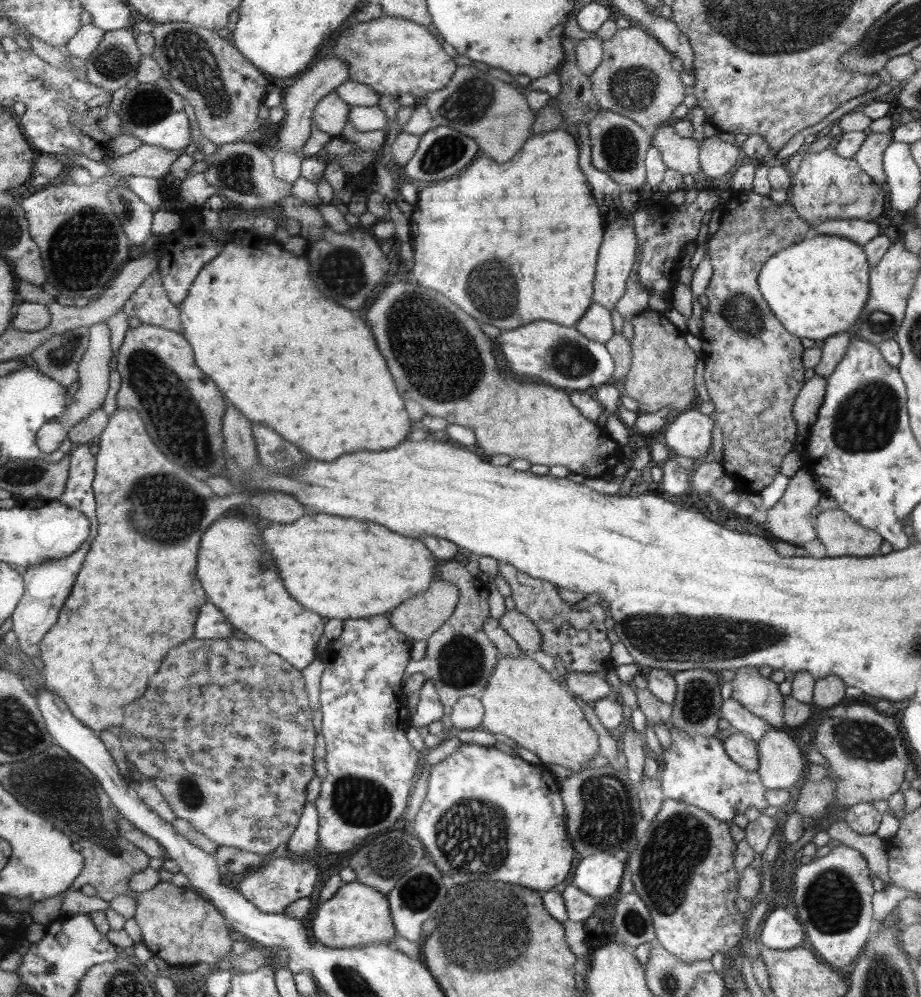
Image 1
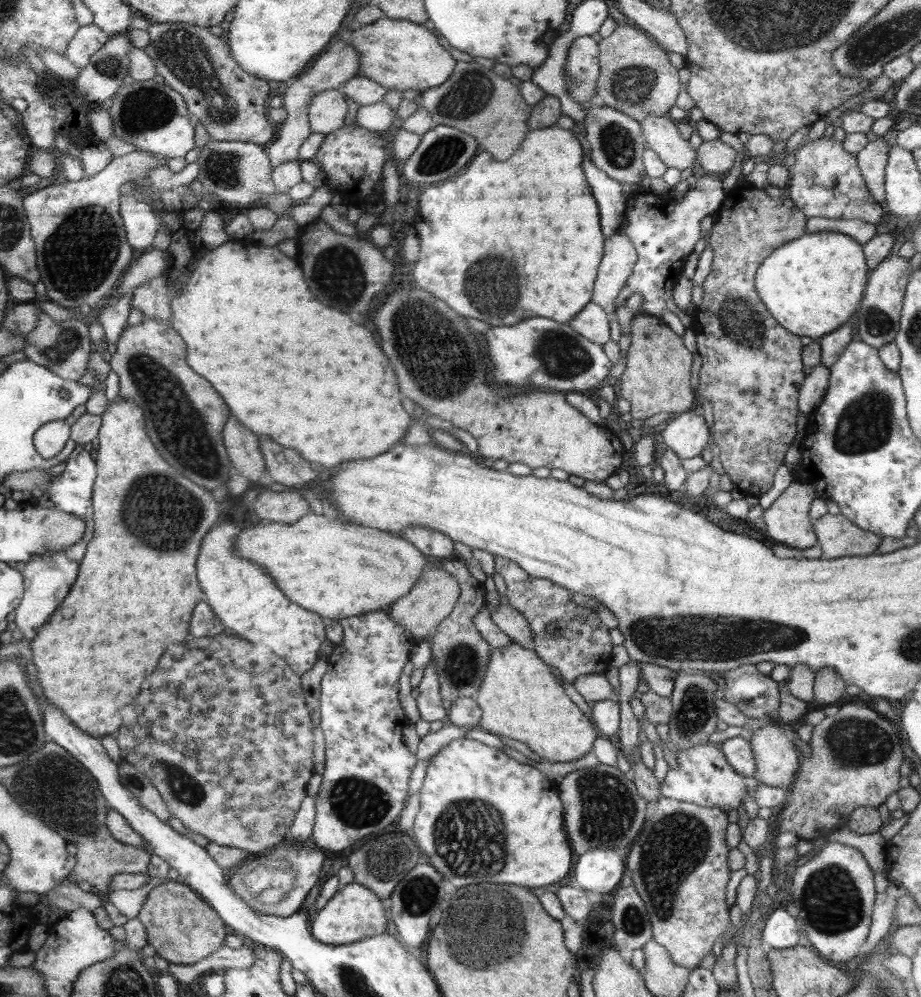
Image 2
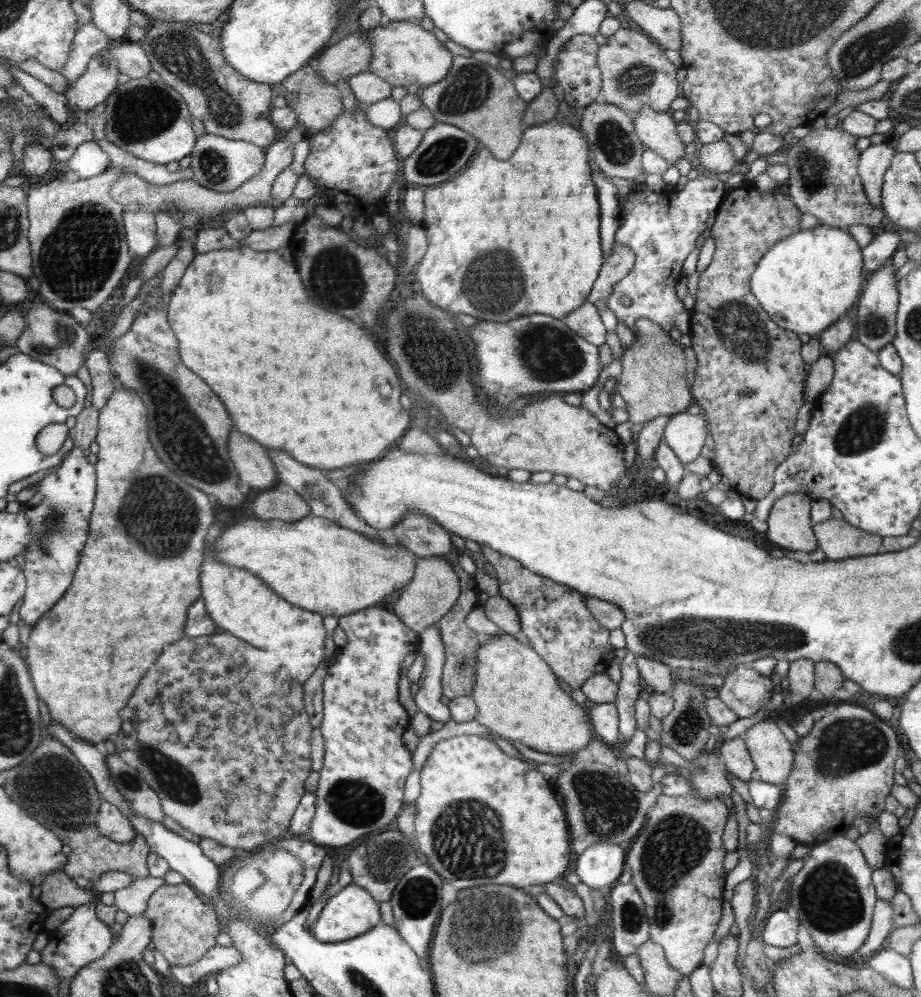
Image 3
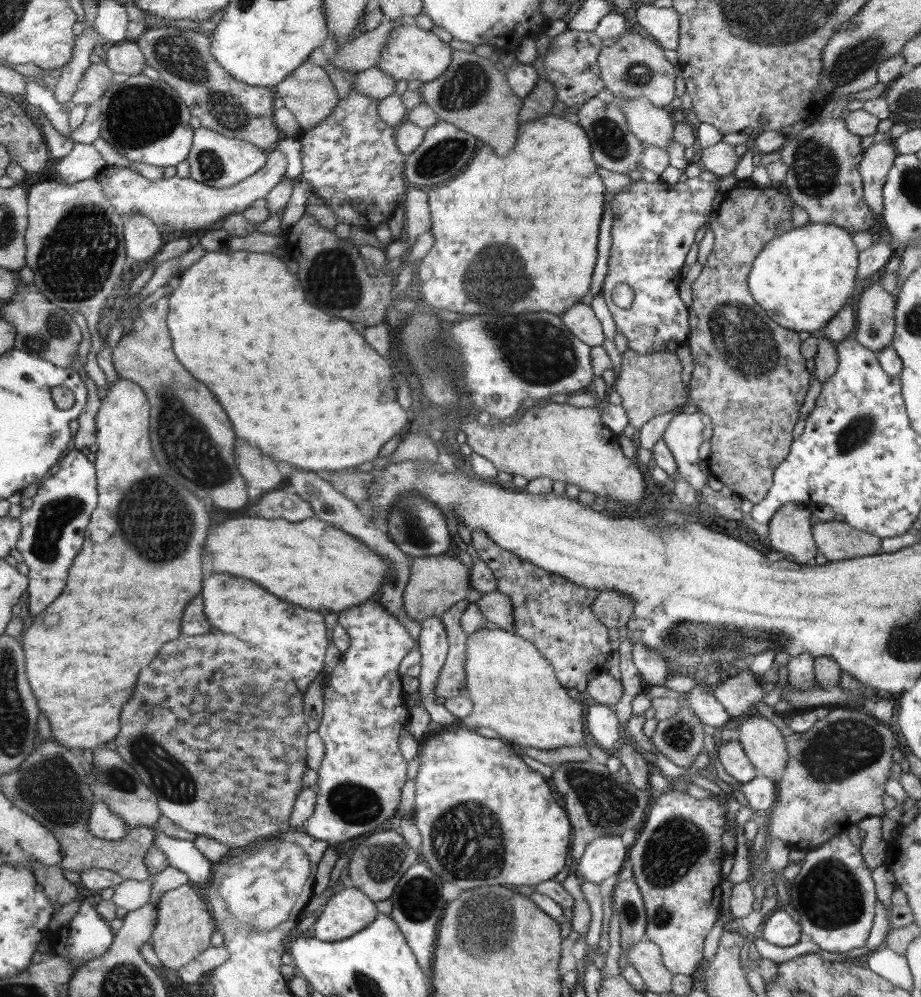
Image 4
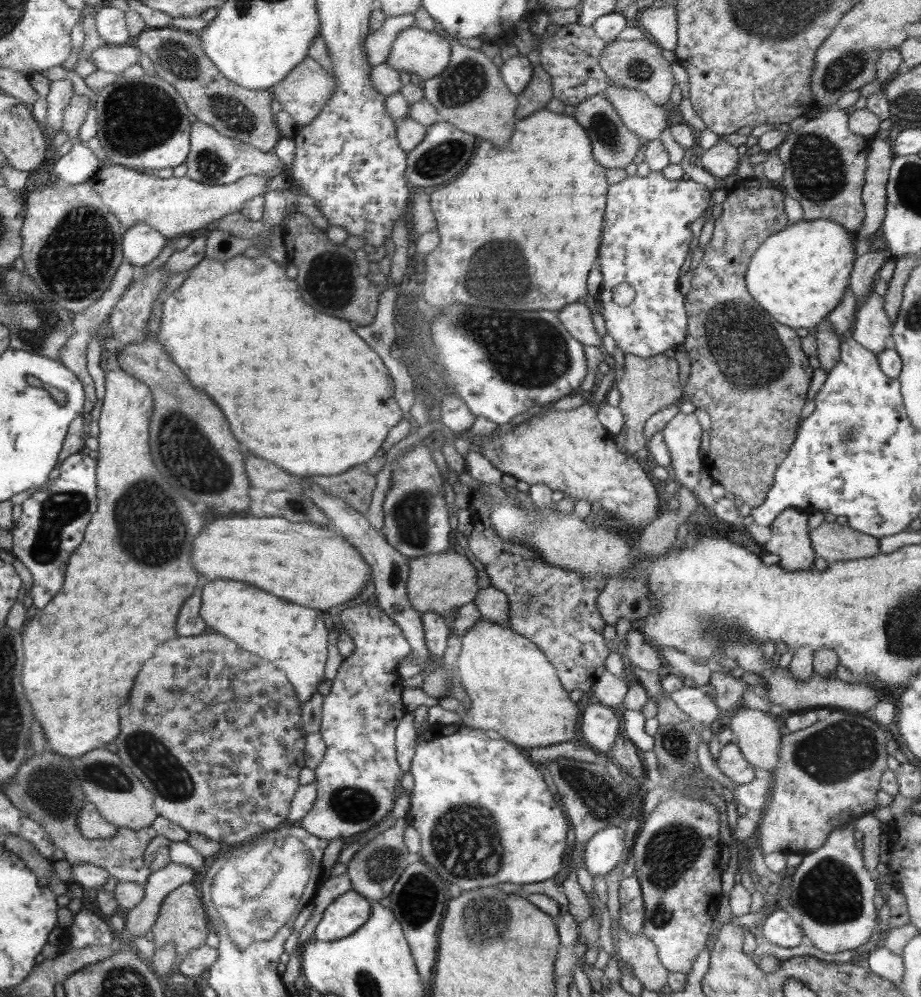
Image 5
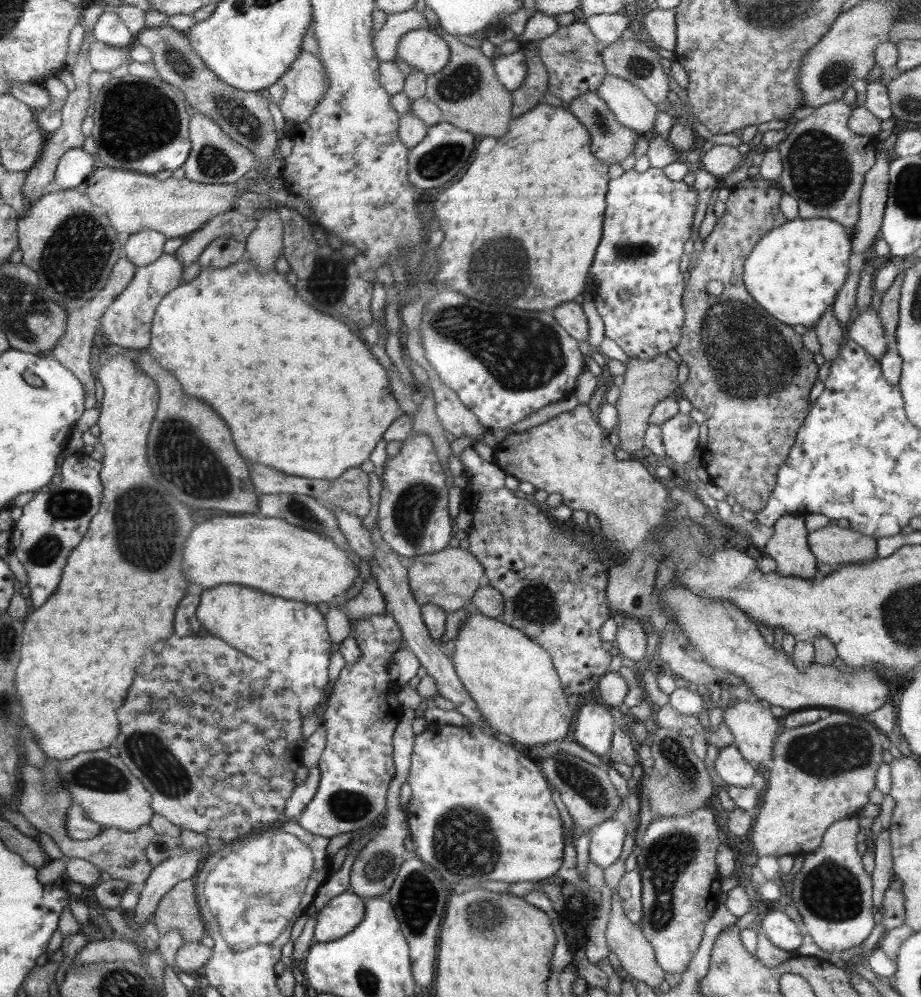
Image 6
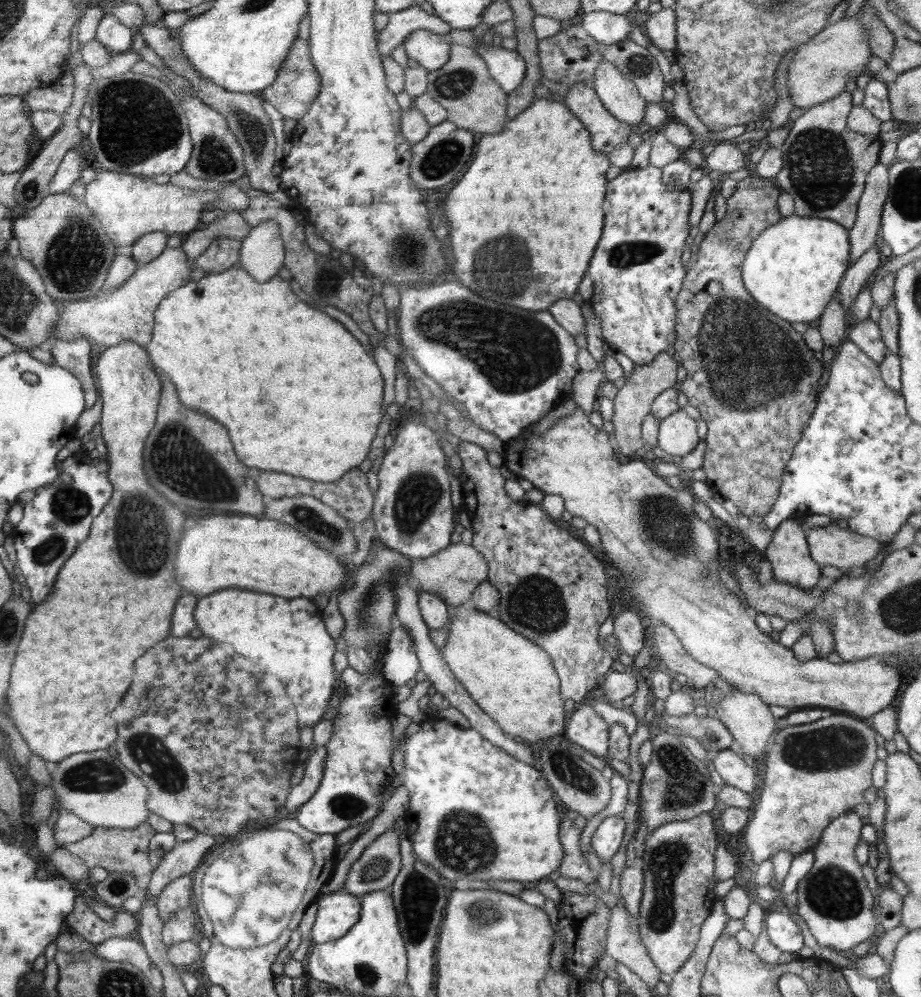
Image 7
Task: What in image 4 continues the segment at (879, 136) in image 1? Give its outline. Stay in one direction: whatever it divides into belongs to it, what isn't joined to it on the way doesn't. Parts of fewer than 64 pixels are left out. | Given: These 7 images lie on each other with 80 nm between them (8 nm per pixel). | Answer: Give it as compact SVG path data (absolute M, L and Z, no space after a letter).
M883 140L864 151L859 164L863 180L863 199L871 208L875 223L877 216L883 211L883 186L896 156L895 148Z

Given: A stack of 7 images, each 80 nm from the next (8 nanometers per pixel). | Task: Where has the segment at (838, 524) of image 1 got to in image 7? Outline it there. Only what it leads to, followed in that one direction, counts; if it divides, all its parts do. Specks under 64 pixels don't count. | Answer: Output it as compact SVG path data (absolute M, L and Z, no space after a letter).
M835 523L830 526L816 526L806 529L805 538L809 546L809 554L820 568L834 566L834 568L844 572L861 571L876 556L880 555L884 546L881 542L868 536L862 536L849 529L839 528Z

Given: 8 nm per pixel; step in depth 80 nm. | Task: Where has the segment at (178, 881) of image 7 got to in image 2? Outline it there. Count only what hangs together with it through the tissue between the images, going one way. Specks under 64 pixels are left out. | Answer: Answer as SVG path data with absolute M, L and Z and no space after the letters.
M170 880L155 886L137 919L146 927L147 941L169 963L189 965L214 954L225 944L226 928L218 913L184 883Z

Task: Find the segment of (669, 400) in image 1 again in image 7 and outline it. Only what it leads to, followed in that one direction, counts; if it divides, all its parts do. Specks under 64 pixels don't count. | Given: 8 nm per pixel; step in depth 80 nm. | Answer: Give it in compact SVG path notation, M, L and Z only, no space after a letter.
M666 351L661 352L654 357L650 364L634 365L632 375L625 380L624 386L617 392L616 398L613 400L614 412L611 421L614 424L614 438L617 440L616 444L620 448L623 459L634 459L636 450L646 447L645 440L641 435L641 424L651 414L654 399L661 392L677 387L676 370L679 365L676 357L668 355Z

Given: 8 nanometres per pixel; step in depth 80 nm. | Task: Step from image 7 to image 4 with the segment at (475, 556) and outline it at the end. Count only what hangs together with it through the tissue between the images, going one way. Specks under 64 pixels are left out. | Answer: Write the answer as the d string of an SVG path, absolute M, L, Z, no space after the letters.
M443 555L416 557L412 560L410 579L407 582L403 601L409 618L422 623L431 616L440 617L459 600L477 602L483 594L470 583L471 572L458 557L445 558Z

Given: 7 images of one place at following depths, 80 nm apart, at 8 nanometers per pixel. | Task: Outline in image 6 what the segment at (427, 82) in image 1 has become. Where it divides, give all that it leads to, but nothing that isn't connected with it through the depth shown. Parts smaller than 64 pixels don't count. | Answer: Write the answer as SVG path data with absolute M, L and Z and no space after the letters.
M418 29L402 35L396 57L428 76L437 74L448 64L450 50L439 34Z

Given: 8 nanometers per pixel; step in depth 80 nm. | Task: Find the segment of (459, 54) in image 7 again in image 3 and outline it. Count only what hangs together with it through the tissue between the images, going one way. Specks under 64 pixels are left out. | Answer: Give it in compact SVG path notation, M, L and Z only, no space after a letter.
M453 56L448 75L436 84L421 88L419 95L421 103L434 115L436 122L442 121L465 130L482 142L484 147L498 160L508 160L508 156L512 156L512 152L518 148L522 140L524 129L522 120L527 109L527 102L516 94L511 79L506 78L499 68L479 62L473 57Z

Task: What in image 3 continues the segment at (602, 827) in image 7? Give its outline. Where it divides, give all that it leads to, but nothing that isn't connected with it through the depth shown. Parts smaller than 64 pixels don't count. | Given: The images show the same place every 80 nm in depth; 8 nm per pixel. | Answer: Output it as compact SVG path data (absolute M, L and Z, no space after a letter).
M597 842L577 856L571 878L584 882L592 890L612 886L622 874L627 846L613 842Z

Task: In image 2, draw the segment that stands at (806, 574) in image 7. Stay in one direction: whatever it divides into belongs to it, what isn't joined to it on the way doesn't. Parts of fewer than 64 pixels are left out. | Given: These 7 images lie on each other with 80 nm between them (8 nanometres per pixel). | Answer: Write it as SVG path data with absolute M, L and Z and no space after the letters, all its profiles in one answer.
M790 481L786 491L774 501L774 504L763 512L766 524L766 534L780 544L792 548L810 548L817 542L817 537L812 527L809 516L812 501L816 497L814 485L809 481Z

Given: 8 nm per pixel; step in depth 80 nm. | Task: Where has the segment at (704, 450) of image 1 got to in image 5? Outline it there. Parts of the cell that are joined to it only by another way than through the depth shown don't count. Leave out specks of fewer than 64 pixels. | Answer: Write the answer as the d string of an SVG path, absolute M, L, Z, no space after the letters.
M682 411L668 422L662 431L664 442L671 456L672 478L688 490L696 490L699 485L703 457L700 456L702 427L695 415Z

